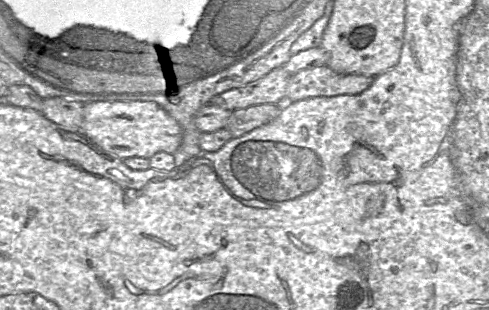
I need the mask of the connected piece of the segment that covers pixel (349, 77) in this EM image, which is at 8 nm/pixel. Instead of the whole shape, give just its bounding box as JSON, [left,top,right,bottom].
[285,65,373,103]

